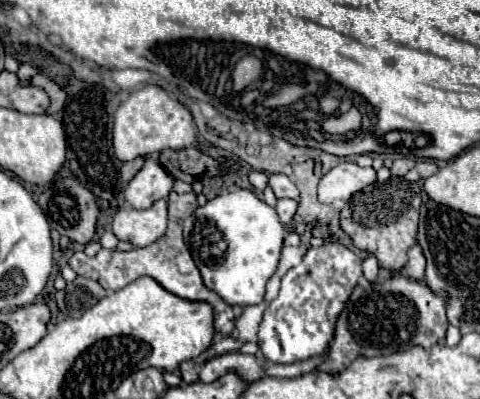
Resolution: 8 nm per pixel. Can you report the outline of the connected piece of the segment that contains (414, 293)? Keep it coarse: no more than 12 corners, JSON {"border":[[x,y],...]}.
{"border":[[405,276],[353,290],[329,358],[389,356],[445,338],[445,298]]}

